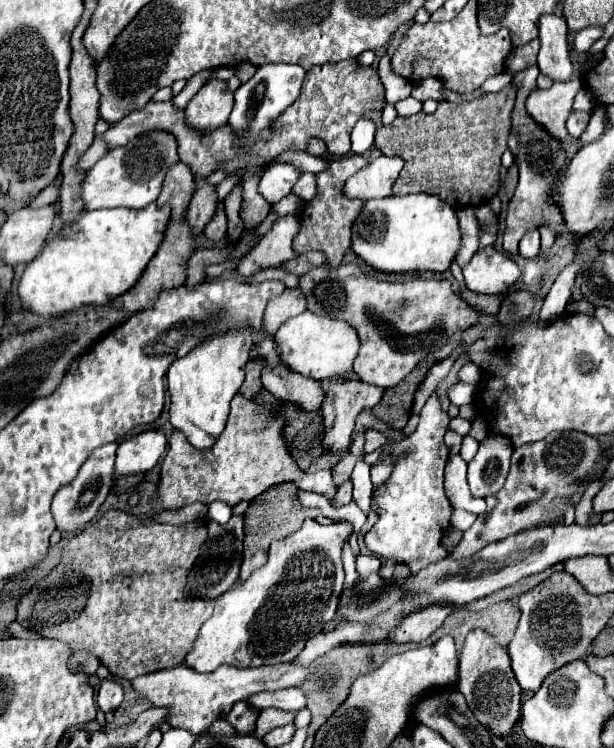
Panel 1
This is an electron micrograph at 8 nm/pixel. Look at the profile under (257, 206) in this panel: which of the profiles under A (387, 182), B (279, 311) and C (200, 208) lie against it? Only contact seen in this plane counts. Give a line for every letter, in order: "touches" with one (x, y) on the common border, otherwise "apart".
A: apart
B: apart
C: apart

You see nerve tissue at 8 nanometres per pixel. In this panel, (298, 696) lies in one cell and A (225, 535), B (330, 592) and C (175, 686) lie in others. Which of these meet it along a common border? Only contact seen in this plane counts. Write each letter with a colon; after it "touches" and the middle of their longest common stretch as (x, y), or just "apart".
A: apart
B: apart
C: touches (273, 690)

